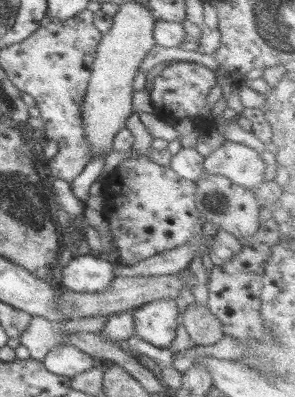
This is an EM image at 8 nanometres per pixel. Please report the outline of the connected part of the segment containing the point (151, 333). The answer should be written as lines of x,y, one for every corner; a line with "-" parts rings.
159,299
132,310
135,335
153,346
168,347
175,339
177,304
175,299

